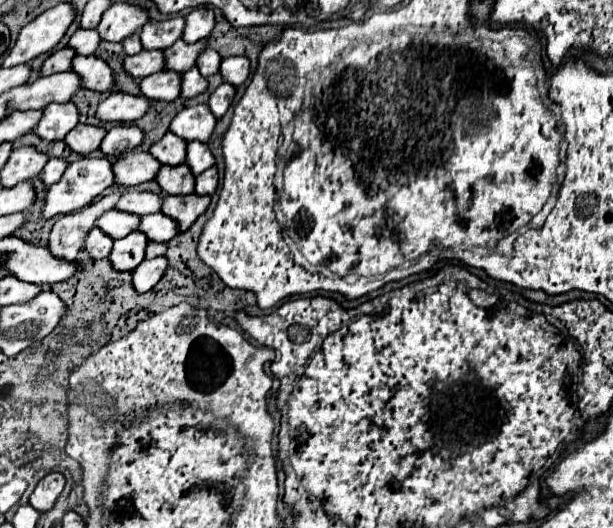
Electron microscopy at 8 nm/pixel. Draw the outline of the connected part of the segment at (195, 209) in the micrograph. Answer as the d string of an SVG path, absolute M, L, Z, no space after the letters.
M197 194L167 196L163 212L169 214L169 218L177 218L177 222L181 222L181 230L187 230L207 210L209 202L211 202L209 196Z

